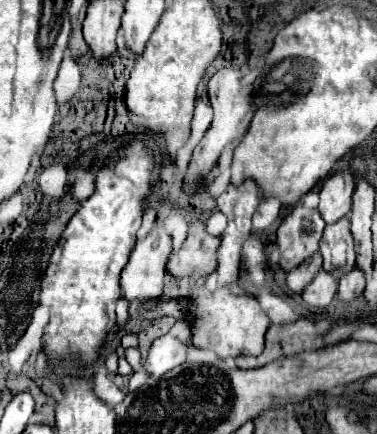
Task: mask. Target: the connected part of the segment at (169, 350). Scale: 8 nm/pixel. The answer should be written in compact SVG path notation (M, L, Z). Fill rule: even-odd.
M164 334L150 348L150 354L148 354L148 360L146 360L148 374L158 378L158 376L166 374L168 370L184 364L186 362L186 352L188 352L186 342L180 342L172 334Z

